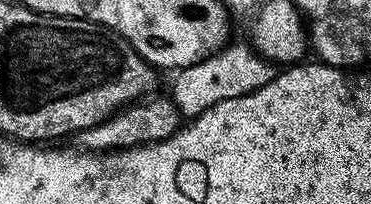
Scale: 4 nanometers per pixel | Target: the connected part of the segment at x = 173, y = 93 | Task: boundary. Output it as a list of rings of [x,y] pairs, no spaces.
[[[250,44],[233,45],[224,47],[215,54],[213,61],[214,64],[219,64],[219,73],[179,71],[174,74],[175,86],[169,90],[169,96],[184,118],[190,119],[199,113],[204,113],[217,103],[225,103],[225,99],[237,99],[241,95],[249,95],[274,79],[277,69],[272,62],[260,57]]]

